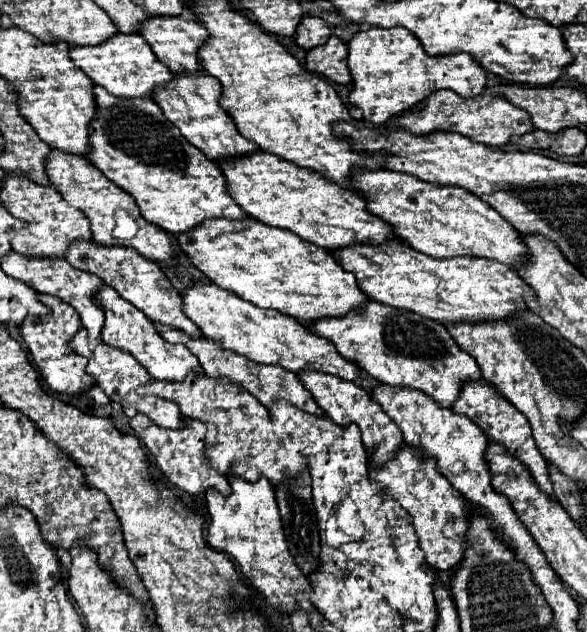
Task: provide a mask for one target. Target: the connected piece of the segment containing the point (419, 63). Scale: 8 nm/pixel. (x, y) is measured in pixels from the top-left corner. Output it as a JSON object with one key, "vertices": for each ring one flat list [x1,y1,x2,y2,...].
{"vertices":[[405,27,359,31,349,41,347,65,353,77,349,101,363,111,363,119,373,125,385,125,391,117,415,107,433,91,451,89,461,97,475,97,487,85,487,71,467,53,429,57,419,39]]}

